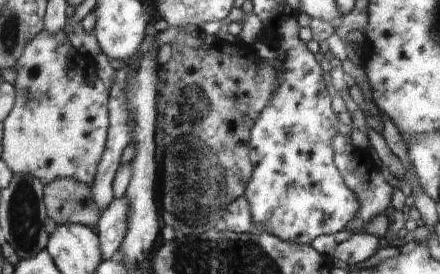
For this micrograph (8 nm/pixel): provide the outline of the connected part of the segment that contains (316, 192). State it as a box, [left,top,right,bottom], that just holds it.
[245,16,360,245]

